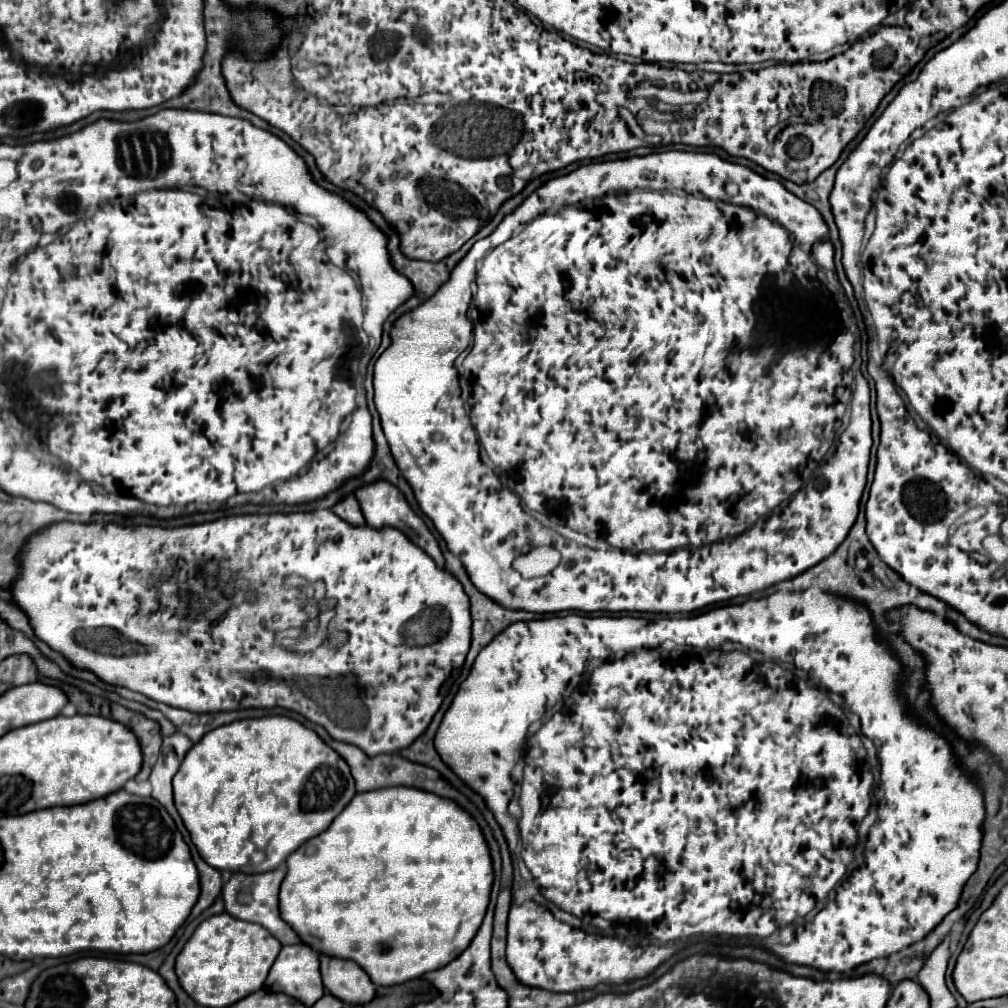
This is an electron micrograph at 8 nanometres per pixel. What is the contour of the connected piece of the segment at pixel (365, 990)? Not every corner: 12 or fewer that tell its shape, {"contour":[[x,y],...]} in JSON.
{"contour":[[320,955],[326,991],[368,1003],[370,977],[350,959]]}

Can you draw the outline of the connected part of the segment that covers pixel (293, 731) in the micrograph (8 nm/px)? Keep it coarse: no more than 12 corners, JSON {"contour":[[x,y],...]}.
{"contour":[[284,715],[206,733],[176,809],[220,871],[284,865],[356,795]]}

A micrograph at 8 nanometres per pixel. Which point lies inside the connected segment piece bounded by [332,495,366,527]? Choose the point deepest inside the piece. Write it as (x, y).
(349, 510)

